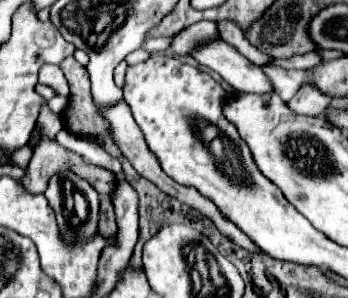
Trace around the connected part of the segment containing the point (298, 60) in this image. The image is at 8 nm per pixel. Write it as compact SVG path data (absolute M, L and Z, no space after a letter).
M312 51L312 53L306 53L306 55L296 55L296 57L290 57L290 59L276 59L272 61L272 65L280 65L280 67L286 67L286 69L308 69L308 67L316 67L318 63L322 61L320 53Z

